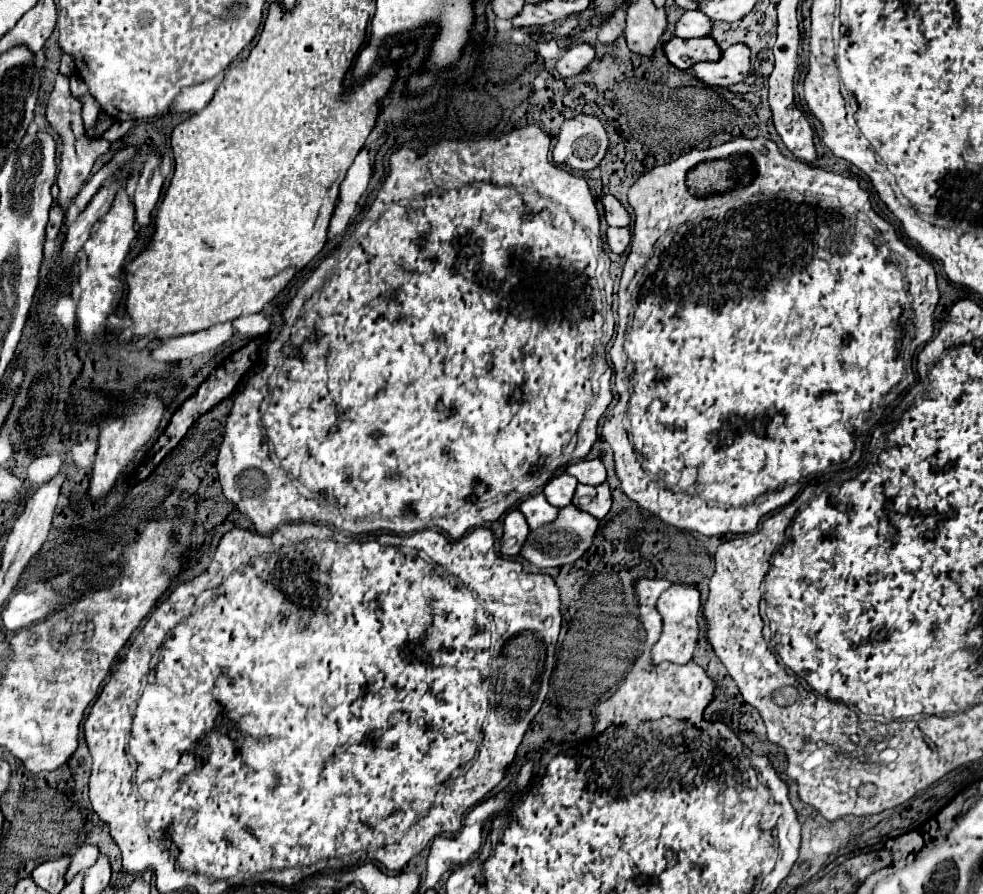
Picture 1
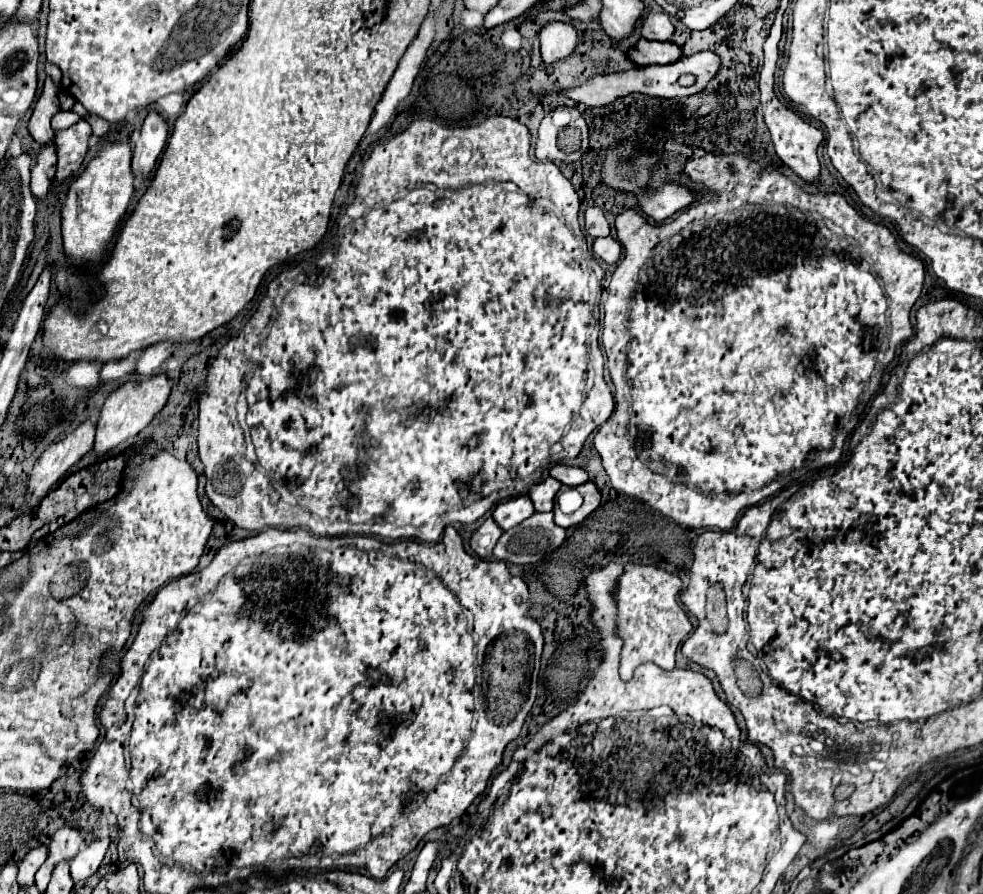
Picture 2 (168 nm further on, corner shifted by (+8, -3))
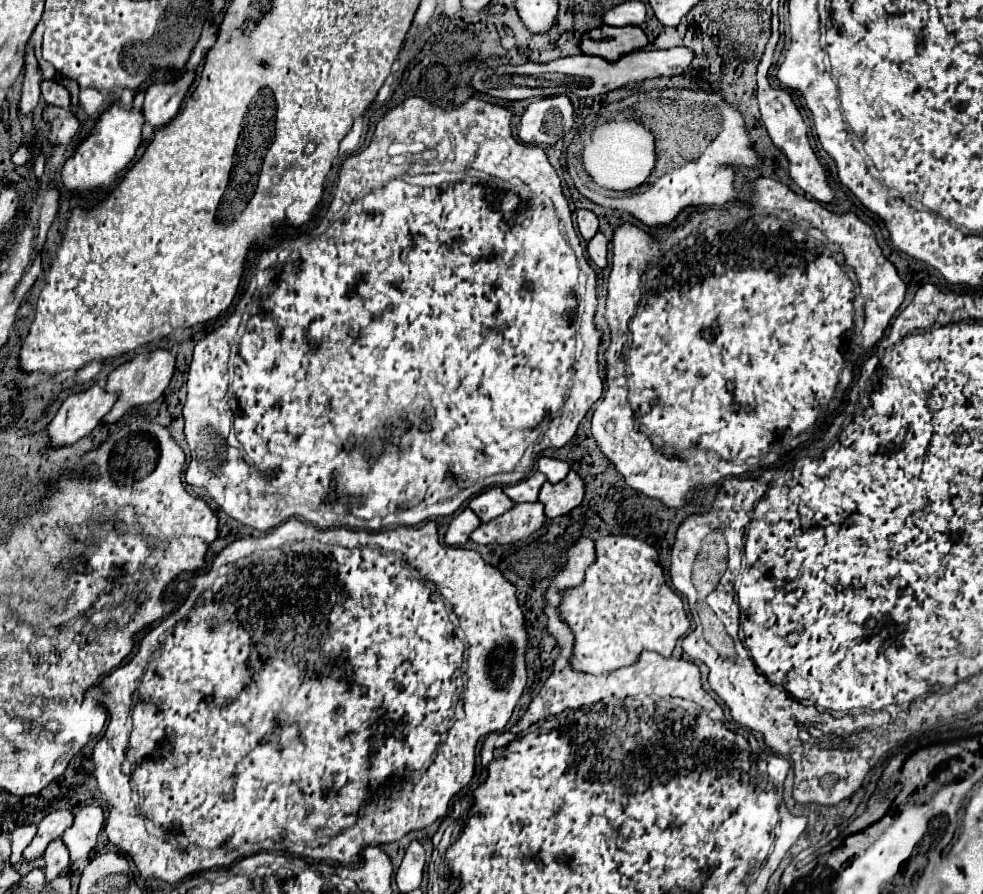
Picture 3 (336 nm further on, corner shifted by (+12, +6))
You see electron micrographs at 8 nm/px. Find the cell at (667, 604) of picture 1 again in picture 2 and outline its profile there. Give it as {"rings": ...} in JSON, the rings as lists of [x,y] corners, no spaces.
{"rings":[[[626,565],[624,575],[618,581],[618,631],[624,639],[622,661],[620,661],[620,677],[630,681],[634,669],[642,663],[656,663],[662,669],[674,669],[676,651],[680,643],[686,641],[692,631],[692,623],[680,603],[682,581],[676,575],[664,573],[652,565]]]}

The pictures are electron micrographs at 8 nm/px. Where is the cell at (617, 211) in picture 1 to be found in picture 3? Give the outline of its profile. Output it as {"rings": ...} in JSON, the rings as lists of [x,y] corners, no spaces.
{"rings":[[[578,210],[576,212],[576,224],[580,230],[580,236],[588,242],[590,238],[594,238],[594,234],[598,232],[598,218],[588,212],[588,210]]]}

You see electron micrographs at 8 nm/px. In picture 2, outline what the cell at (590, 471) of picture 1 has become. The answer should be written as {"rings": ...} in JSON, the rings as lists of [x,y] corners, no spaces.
{"rings":[[[554,465],[550,469],[550,475],[554,479],[560,479],[562,485],[570,485],[570,487],[576,487],[576,485],[582,485],[588,481],[588,473],[580,467],[572,467],[572,465]]]}

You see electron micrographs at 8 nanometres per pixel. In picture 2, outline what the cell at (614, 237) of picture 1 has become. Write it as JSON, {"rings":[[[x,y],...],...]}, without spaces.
{"rings":[[[610,235],[608,237],[598,237],[592,245],[594,253],[604,259],[606,263],[616,263],[618,257],[620,257],[620,243],[616,239],[612,239]]]}

